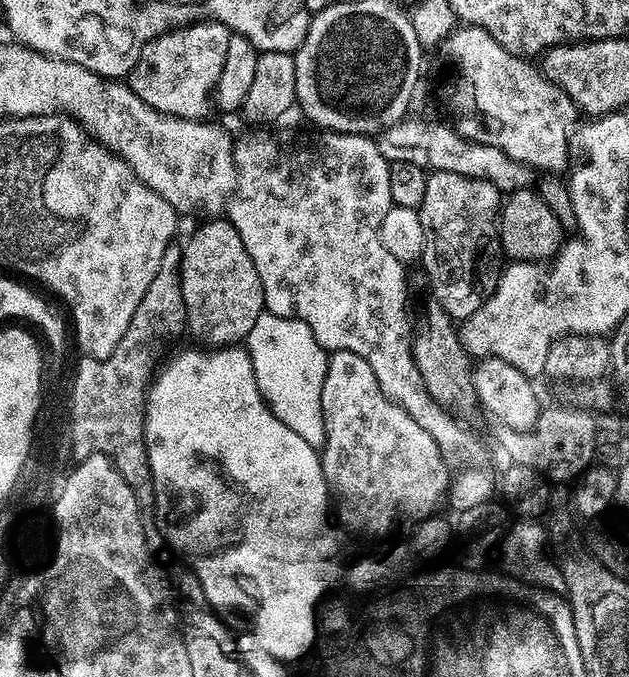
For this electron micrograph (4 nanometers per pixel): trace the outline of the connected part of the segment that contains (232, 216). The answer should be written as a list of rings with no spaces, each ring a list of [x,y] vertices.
[[[270,130],[250,131],[254,132],[246,133],[241,140],[239,137],[232,145],[232,157],[234,158],[234,166],[236,167],[236,190],[232,193],[232,197],[228,199],[226,219],[232,223],[234,230],[238,230],[238,234],[242,238],[242,246],[246,246],[246,254],[250,254],[250,262],[254,262],[254,266],[258,270],[258,278],[262,278],[265,309],[272,312],[275,316],[291,316],[297,320],[306,322],[306,326],[310,326],[314,338],[329,353],[350,350],[354,354],[366,358],[366,362],[370,362],[370,370],[374,370],[374,374],[378,378],[378,386],[381,390],[395,404],[402,406],[402,410],[406,410],[406,414],[410,414],[410,418],[414,418],[414,422],[418,422],[418,426],[422,426],[422,430],[426,430],[426,434],[430,434],[430,438],[434,438],[434,442],[438,442],[438,450],[442,454],[444,461],[448,464],[449,469],[461,470],[479,465],[483,461],[480,459],[484,456],[483,442],[470,429],[463,428],[452,417],[455,415],[449,409],[442,407],[430,395],[424,385],[422,374],[412,357],[414,320],[410,312],[409,316],[407,312],[408,276],[404,273],[406,268],[401,263],[401,260],[386,250],[382,242],[382,234],[380,233],[386,214],[391,210],[393,203],[392,195],[390,194],[389,160],[382,156],[382,152],[376,145],[376,140],[371,135],[355,136],[352,132],[328,132],[326,136],[328,138],[328,144],[324,144],[323,138],[320,137],[323,135],[316,130],[304,132],[300,137],[296,137],[292,132],[266,132]]]

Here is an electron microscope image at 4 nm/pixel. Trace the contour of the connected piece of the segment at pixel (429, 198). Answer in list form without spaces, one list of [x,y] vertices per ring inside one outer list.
[[[433,171],[426,182],[426,198],[422,198],[422,202],[418,209],[422,222],[422,231],[425,235],[422,265],[424,264],[424,272],[428,275],[428,284],[432,287],[432,296],[436,299],[433,301],[435,301],[443,312],[450,314],[453,320],[457,322],[465,320],[470,314],[474,314],[474,310],[478,310],[478,306],[482,306],[482,302],[486,302],[488,295],[496,289],[496,281],[500,279],[500,273],[502,271],[502,249],[500,247],[498,217],[501,203],[502,192],[489,180],[483,180],[482,178],[464,177],[462,174]]]

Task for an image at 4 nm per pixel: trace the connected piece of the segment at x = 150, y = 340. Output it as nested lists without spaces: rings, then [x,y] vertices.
[[[170,246],[166,250],[166,254],[162,258],[162,266],[158,270],[158,274],[154,274],[154,282],[150,282],[150,286],[146,290],[146,294],[142,294],[142,302],[138,302],[138,310],[134,310],[134,318],[130,318],[130,326],[126,330],[126,334],[122,334],[122,342],[118,342],[118,346],[106,358],[99,360],[93,356],[84,356],[81,364],[76,368],[76,377],[72,380],[72,396],[70,392],[70,432],[76,435],[76,440],[80,444],[88,447],[87,451],[92,454],[108,456],[110,462],[118,470],[118,474],[122,474],[122,478],[126,478],[126,482],[130,486],[130,490],[134,490],[136,501],[140,504],[141,509],[148,510],[156,503],[156,496],[152,492],[152,475],[150,474],[150,466],[148,465],[148,451],[144,445],[144,399],[148,397],[148,389],[154,379],[154,373],[157,371],[158,363],[156,359],[160,356],[160,343],[167,336],[176,336],[186,328],[186,306],[182,302],[182,286],[180,285],[180,248]]]

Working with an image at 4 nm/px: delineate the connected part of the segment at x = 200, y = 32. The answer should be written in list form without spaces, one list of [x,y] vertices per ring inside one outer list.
[[[200,18],[195,22],[186,24],[182,28],[171,28],[168,32],[163,32],[160,36],[153,38],[146,47],[140,50],[140,57],[138,62],[132,67],[132,71],[126,77],[126,83],[132,89],[134,94],[138,94],[138,98],[142,98],[142,102],[146,102],[146,106],[150,106],[154,110],[158,110],[167,116],[177,116],[178,118],[186,118],[187,120],[202,120],[209,114],[208,107],[211,109],[214,104],[214,93],[216,90],[216,83],[222,74],[222,66],[226,66],[226,50],[230,46],[230,38],[233,33],[228,31],[224,24],[220,24],[217,20],[211,18]]]

